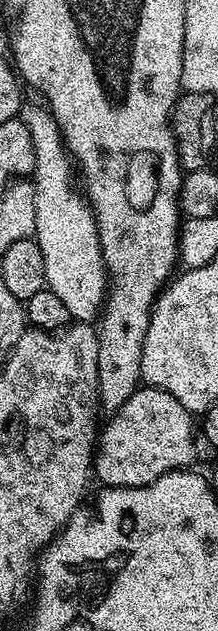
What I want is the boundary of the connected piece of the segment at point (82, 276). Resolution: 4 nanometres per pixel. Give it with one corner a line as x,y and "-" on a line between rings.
25,101
18,118
26,124
34,144
34,168
30,175
36,187
34,237
38,248
42,248
44,281
47,289
52,290
62,304
66,304
69,319
92,324
99,319
106,297
104,253
100,247
96,216
77,183
71,182
71,178
74,178
72,155
65,147
51,109
40,106

